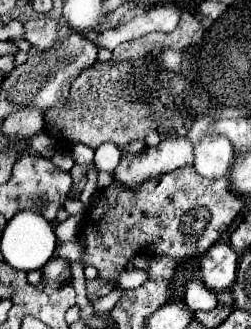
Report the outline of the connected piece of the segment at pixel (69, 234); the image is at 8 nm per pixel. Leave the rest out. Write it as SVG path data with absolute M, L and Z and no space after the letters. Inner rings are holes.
M67 217L65 221L61 221L57 227L55 227L55 235L57 235L57 241L59 243L67 243L71 239L77 237L77 231L79 231L79 221L81 217Z

